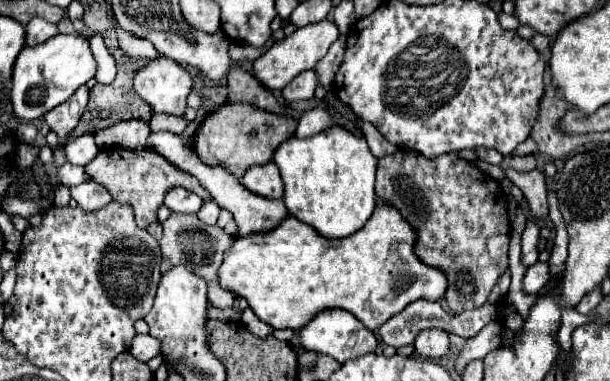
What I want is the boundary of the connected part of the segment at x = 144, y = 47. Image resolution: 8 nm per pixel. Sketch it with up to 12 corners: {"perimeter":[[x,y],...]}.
{"perimeter":[[120,29],[119,46],[128,59],[146,56],[154,60],[158,52],[148,40]]}

